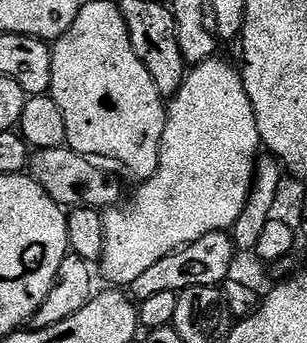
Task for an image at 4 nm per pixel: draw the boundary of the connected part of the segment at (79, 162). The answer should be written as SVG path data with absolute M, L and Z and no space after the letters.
M69 147L60 149L36 149L30 154L28 162L28 175L40 187L44 187L47 195L54 200L57 205L69 207L70 209L96 209L105 211L121 202L122 185L114 177L109 177L104 170L101 169L101 164L95 163L91 158L83 157L81 153L75 153Z

